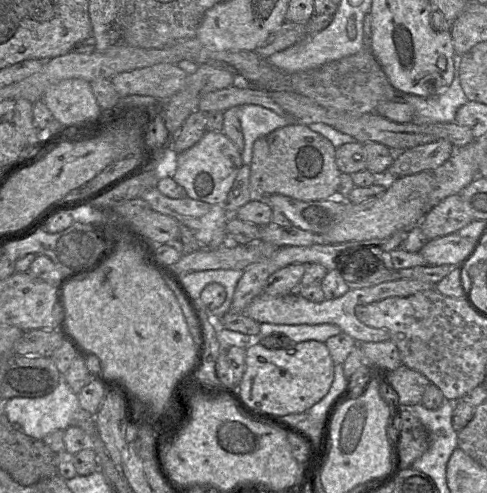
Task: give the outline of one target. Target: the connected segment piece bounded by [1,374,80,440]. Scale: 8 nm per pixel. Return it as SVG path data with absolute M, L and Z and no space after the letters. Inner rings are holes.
M60 374L58 386L47 396L41 398L13 397L9 400L1 400L1 408L14 429L34 439L42 440L56 430L66 430L70 427L71 418L80 405L78 394L71 390L65 375Z

